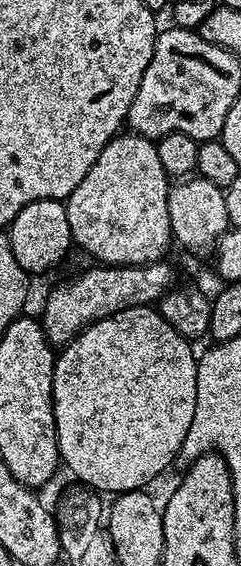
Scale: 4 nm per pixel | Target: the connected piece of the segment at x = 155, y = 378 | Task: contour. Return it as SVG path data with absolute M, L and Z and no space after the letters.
M130 306L125 308L121 312L117 312L113 316L108 318L102 318L93 323L92 326L87 327L74 338L71 342L68 342L66 346L62 347L58 351L55 360L55 371L51 379L53 380L53 416L55 417L55 423L57 424L57 444L59 445L59 457L62 465L67 466L76 474L75 478L84 486L88 486L96 492L102 492L104 495L111 494L110 496L118 496L124 494L127 490L142 490L146 487L149 480L153 480L153 476L163 474L165 471L172 469L175 457L180 448L182 448L184 442L187 441L187 434L191 431L191 425L193 424L193 412L197 408L197 354L196 351L191 351L192 343L186 338L182 338L180 334L173 328L173 324L169 324L159 315L158 309L155 306Z

